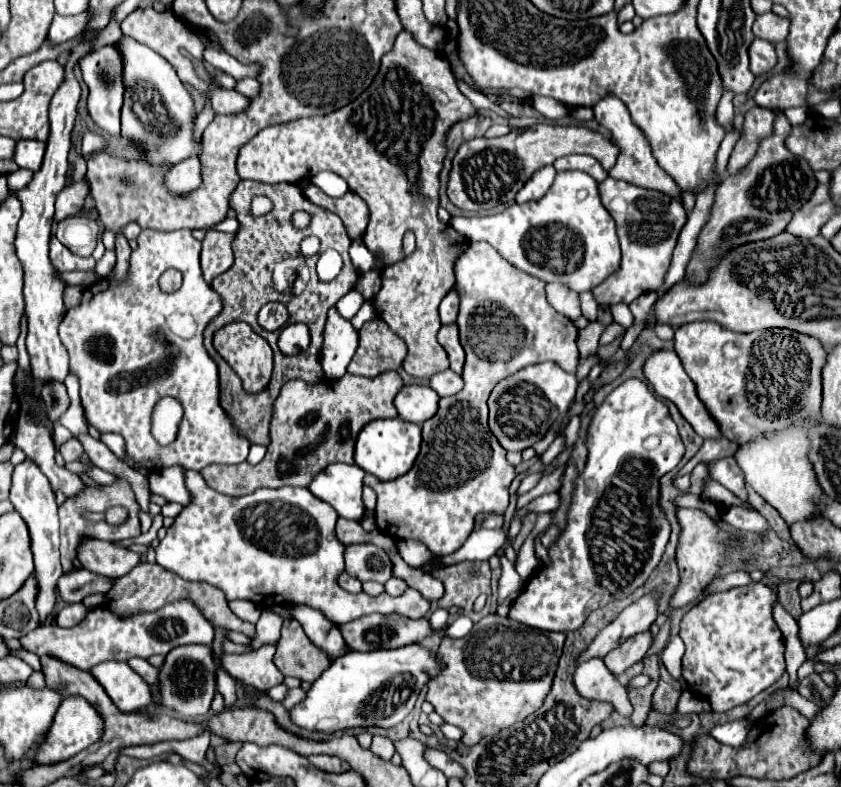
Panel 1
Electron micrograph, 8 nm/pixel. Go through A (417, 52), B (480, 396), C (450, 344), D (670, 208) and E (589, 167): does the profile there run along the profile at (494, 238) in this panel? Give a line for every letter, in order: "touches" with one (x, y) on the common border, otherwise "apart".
A: touches (459, 232)
B: touches (509, 261)
C: apart
D: touches (616, 236)
E: touches (582, 171)

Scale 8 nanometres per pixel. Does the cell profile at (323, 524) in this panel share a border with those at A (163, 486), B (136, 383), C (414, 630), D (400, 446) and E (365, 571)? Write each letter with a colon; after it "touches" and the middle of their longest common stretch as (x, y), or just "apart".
A: touches (186, 488)
B: touches (193, 469)
C: touches (384, 614)
D: apart
E: touches (343, 557)

